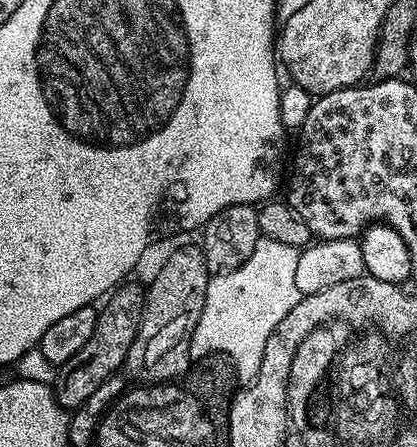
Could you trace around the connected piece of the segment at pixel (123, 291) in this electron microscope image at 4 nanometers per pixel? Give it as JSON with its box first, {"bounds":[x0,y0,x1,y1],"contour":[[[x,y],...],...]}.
{"bounds":[53,284,145,410],"contour":[[[121,284],[99,306],[94,323],[94,335],[90,335],[86,347],[82,347],[82,351],[78,351],[74,359],[66,359],[66,363],[58,367],[53,393],[56,401],[65,410],[75,410],[101,386],[105,379],[117,376],[124,369],[124,361],[128,358],[130,343],[134,343],[138,335],[138,327],[142,323],[145,295],[143,288],[139,289],[136,285],[128,284]]]}

